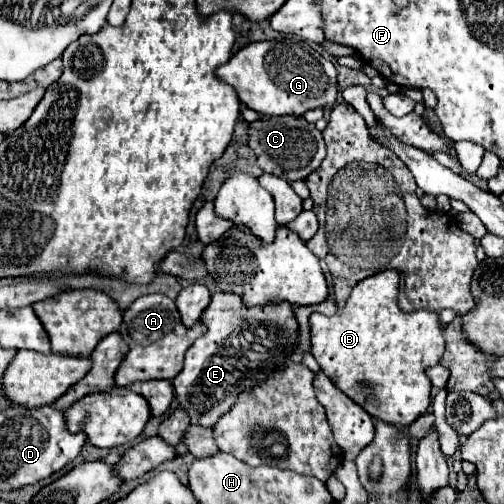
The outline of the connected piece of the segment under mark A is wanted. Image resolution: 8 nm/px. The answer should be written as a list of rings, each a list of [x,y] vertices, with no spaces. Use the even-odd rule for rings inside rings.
[[[145,295],[139,297],[125,313],[121,323],[121,337],[127,343],[129,351],[121,363],[121,367],[115,373],[115,385],[117,387],[129,387],[137,381],[151,381],[151,379],[173,379],[181,367],[183,357],[187,349],[205,333],[207,327],[203,323],[195,323],[193,327],[185,327],[181,323],[179,311],[175,307],[175,301],[165,295]]]

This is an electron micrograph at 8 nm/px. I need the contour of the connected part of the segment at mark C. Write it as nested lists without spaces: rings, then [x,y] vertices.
[[[261,115],[257,121],[249,123],[249,147],[257,155],[257,165],[263,173],[283,177],[285,181],[307,179],[325,159],[325,141],[313,123],[307,123],[303,117],[293,115]]]

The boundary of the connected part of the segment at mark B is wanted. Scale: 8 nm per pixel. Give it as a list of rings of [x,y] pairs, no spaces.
[[[387,269],[355,285],[347,305],[333,317],[313,313],[309,319],[311,355],[321,365],[321,371],[373,419],[381,419],[397,427],[407,427],[429,409],[431,381],[425,371],[427,367],[433,367],[441,361],[441,355],[445,351],[445,337],[439,327],[439,315],[435,311],[419,309],[413,313],[403,313],[397,305],[397,293],[399,273],[395,269]]]

